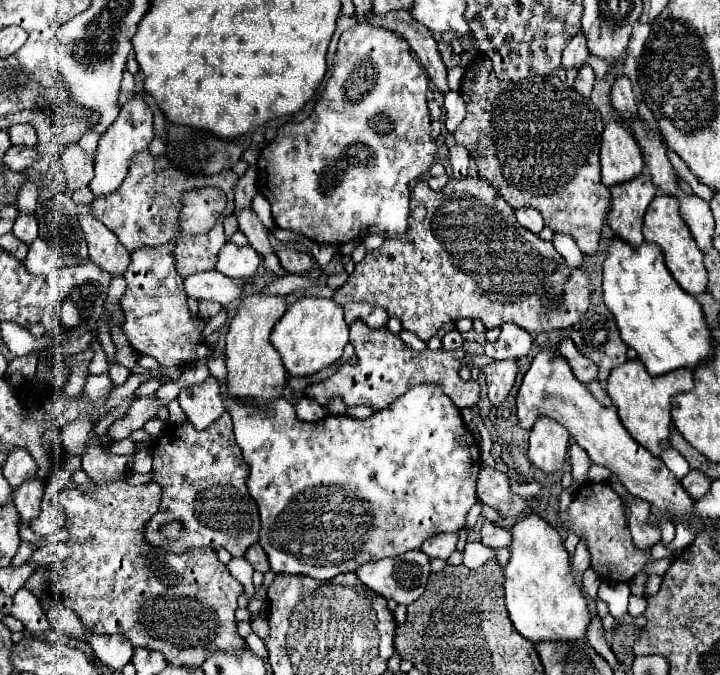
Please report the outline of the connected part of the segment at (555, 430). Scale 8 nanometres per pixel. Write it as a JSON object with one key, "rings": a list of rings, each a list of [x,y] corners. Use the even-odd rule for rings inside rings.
{"rings":[[[539,417],[531,429],[527,457],[545,473],[557,473],[565,463],[569,431],[551,417]]]}

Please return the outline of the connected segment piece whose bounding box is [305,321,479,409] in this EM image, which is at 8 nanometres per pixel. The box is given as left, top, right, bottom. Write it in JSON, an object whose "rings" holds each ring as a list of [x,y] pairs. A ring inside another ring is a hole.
{"rings":[[[355,321],[349,326],[349,340],[355,347],[355,361],[351,365],[343,365],[335,375],[329,379],[309,385],[305,393],[319,401],[321,405],[327,405],[331,397],[341,397],[347,407],[355,405],[365,405],[373,409],[387,409],[397,397],[405,395],[411,387],[427,383],[427,381],[443,381],[445,393],[451,397],[451,401],[459,407],[473,407],[479,401],[479,383],[475,379],[463,381],[459,377],[459,369],[463,365],[465,351],[455,349],[425,349],[425,351],[413,351],[407,347],[399,335],[389,333],[385,327],[383,329],[371,329],[363,321]],[[455,361],[457,361],[457,371],[455,371]]]}

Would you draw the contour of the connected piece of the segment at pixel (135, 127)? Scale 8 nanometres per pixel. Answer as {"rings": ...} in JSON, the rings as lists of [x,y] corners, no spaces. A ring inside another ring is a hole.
{"rings":[[[135,93],[121,107],[117,119],[99,137],[97,155],[95,155],[95,177],[89,183],[89,189],[93,191],[93,195],[99,197],[99,195],[113,193],[113,189],[117,189],[117,185],[121,185],[121,181],[125,179],[127,167],[129,167],[133,155],[139,151],[145,151],[149,147],[151,139],[153,139],[153,113],[151,113],[149,105],[145,103],[145,99],[139,93]]]}

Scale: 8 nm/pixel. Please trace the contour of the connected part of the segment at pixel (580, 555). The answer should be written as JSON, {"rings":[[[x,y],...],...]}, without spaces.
{"rings":[[[585,539],[579,541],[575,553],[573,553],[573,559],[571,559],[571,565],[577,573],[583,573],[585,569],[589,569],[589,551],[587,551],[587,545],[585,545]]]}

